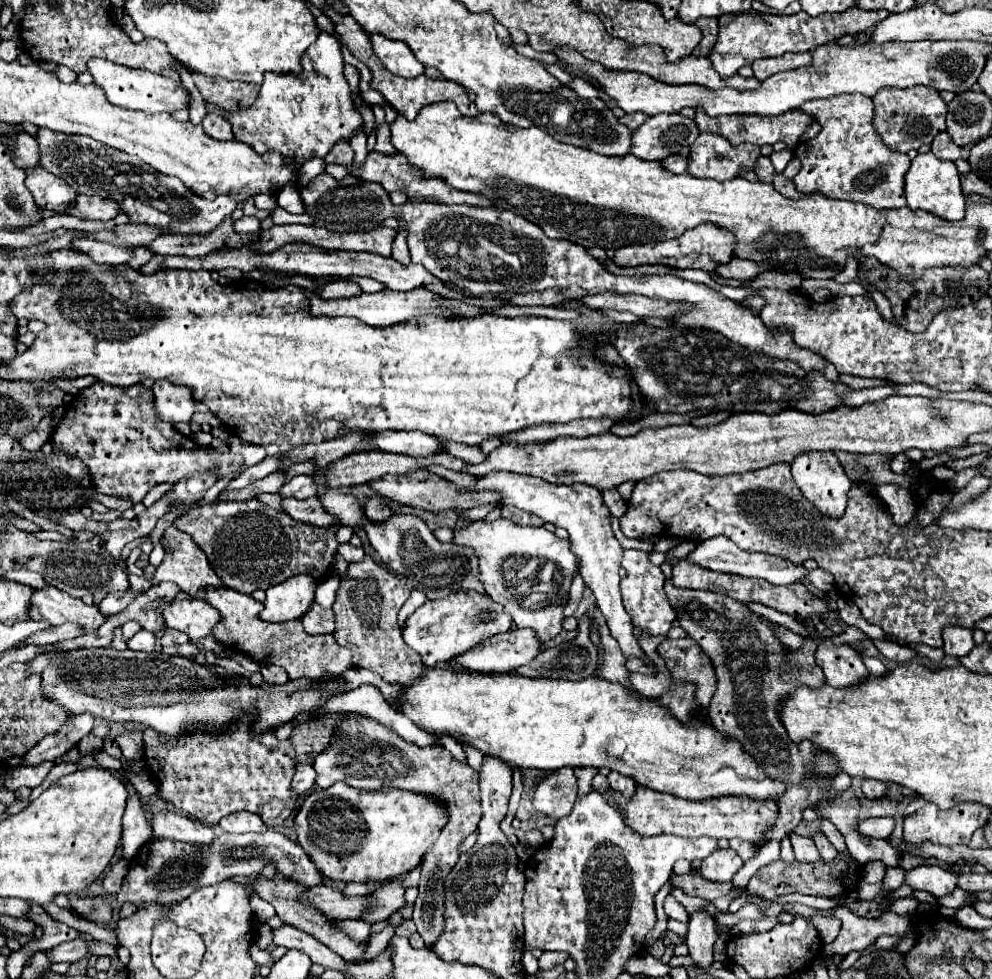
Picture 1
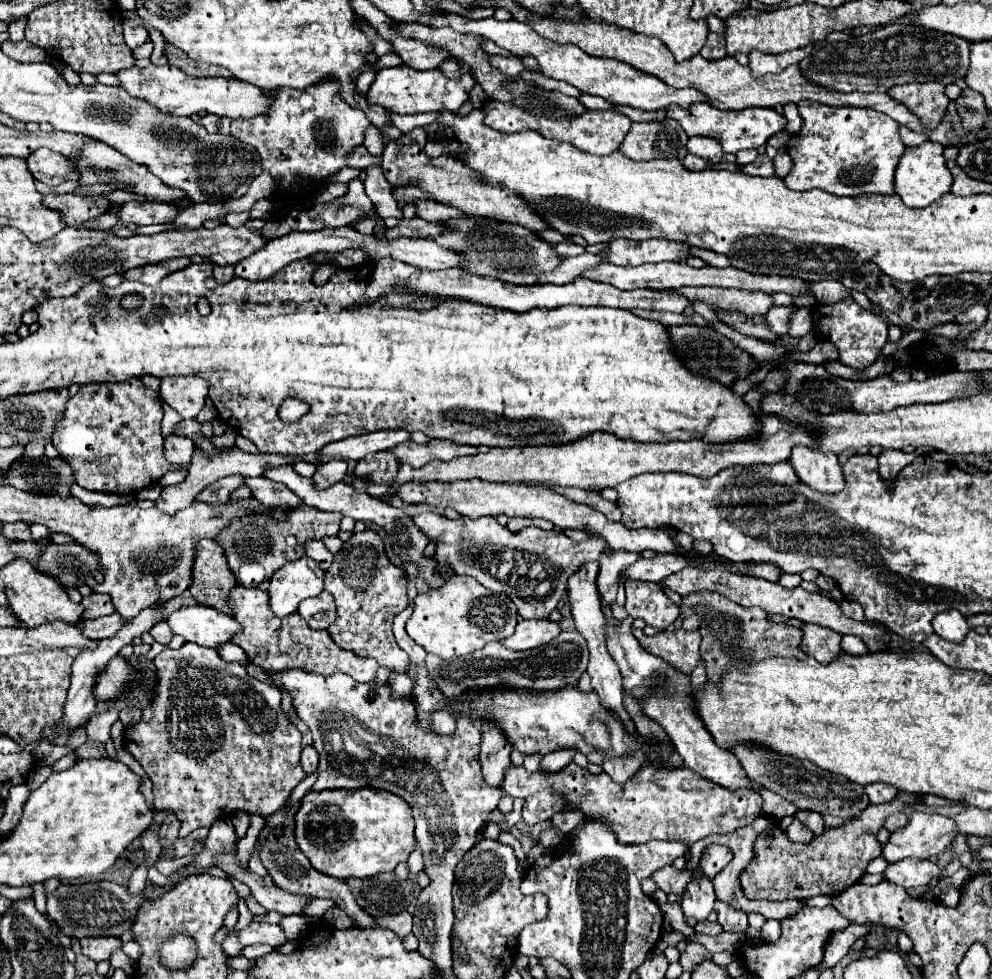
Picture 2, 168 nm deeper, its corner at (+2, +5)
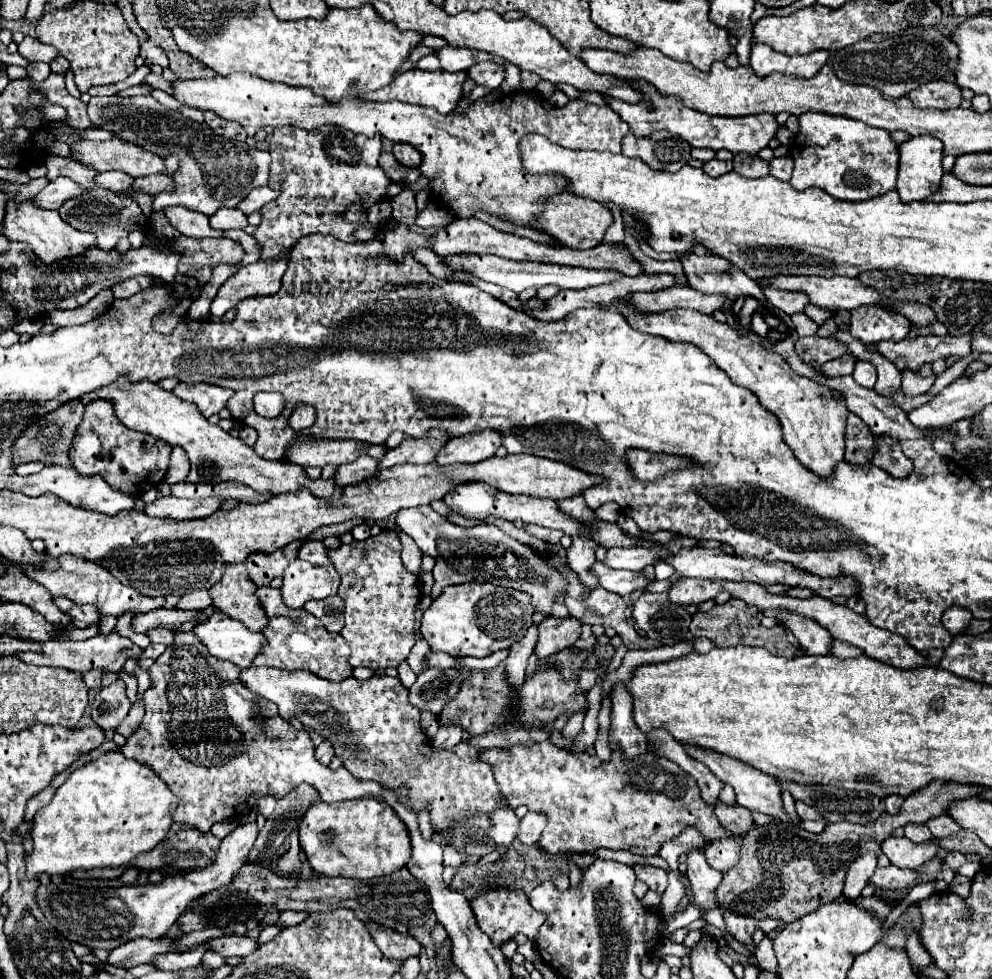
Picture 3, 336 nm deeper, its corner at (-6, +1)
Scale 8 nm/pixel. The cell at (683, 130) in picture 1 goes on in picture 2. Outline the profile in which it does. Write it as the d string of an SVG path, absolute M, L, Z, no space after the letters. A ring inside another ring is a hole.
M675 119L659 123L633 123L619 151L635 161L651 161L657 157L673 159L685 147L687 135Z

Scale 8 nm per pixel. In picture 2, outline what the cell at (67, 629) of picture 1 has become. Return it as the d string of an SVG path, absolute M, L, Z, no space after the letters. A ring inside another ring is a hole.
M113 613L107 617L97 617L97 619L81 619L81 633L87 639L101 639L101 637L111 637L113 633L117 633L117 629L121 629L121 615Z

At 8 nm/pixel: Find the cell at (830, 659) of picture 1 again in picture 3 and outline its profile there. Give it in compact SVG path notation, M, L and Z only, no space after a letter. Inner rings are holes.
M769 609L769 611L765 611L765 617L773 617L783 627L787 627L799 639L799 643L807 655L827 655L829 653L829 645L831 645L833 637L817 621L791 613L787 609Z

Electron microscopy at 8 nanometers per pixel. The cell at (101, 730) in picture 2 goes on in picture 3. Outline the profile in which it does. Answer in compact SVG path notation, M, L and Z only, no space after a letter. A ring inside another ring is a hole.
M117 679L107 687L99 687L95 693L91 703L91 717L101 729L117 729L117 725L127 717L131 701L127 699L125 689L127 687L123 679Z

